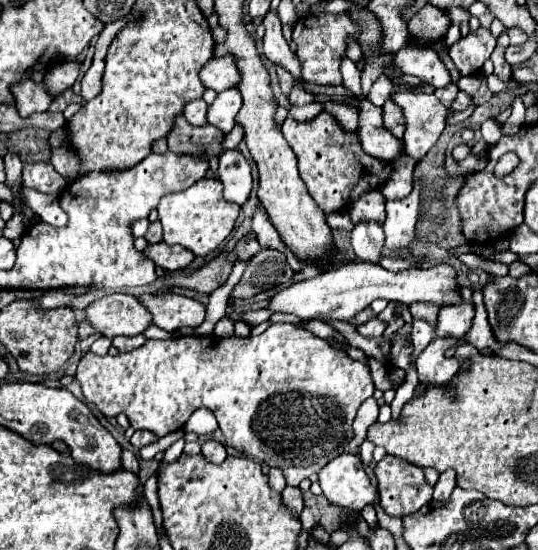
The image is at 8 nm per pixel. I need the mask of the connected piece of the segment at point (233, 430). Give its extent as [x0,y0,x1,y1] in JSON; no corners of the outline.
[76,324,374,486]

